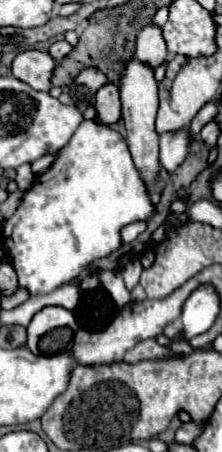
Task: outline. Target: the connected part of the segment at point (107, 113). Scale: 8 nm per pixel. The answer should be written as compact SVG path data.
M115 83L103 85L95 95L95 121L101 125L115 125L121 119L119 89Z

